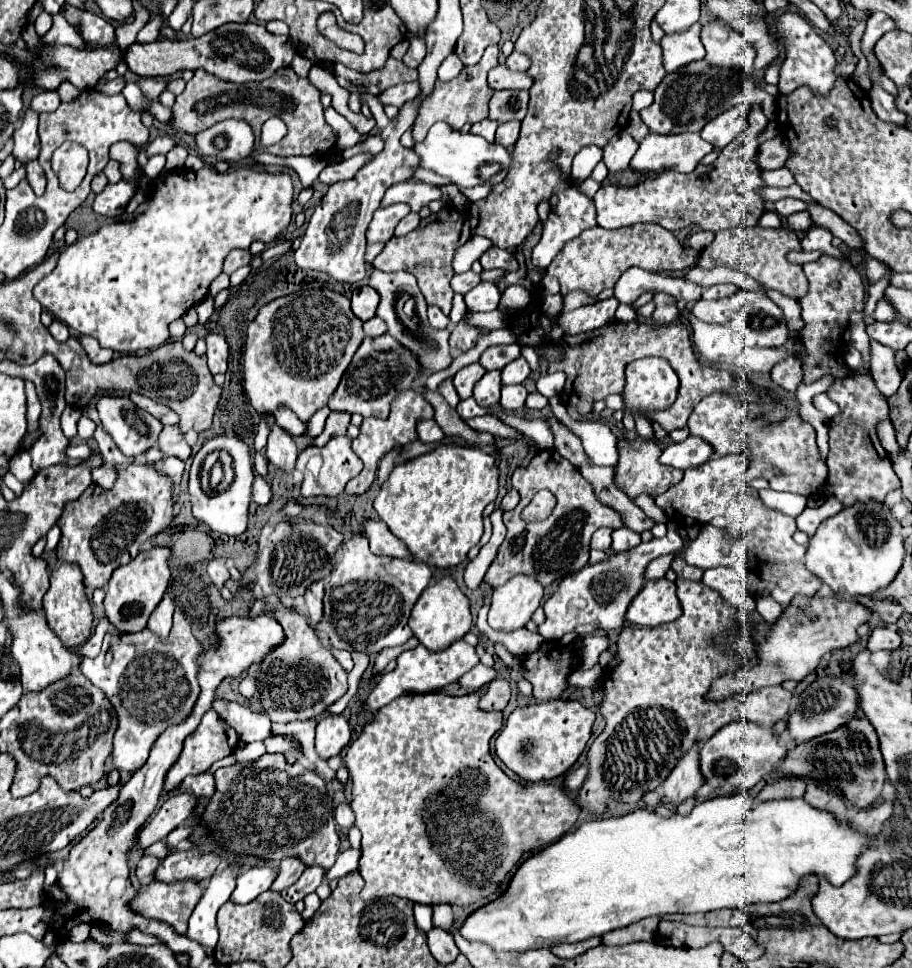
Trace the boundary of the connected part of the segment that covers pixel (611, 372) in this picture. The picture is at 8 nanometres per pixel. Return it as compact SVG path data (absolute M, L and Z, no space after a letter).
M635 320L635 322L611 322L609 326L601 326L591 332L581 334L565 334L559 342L563 348L563 356L557 362L551 362L547 372L563 372L567 376L567 382L561 390L561 402L565 406L575 406L579 414L589 414L593 410L593 402L605 400L609 394L623 394L625 388L625 366L633 360L647 358L647 356L659 356L665 358L671 368L679 376L679 396L677 400L659 412L649 414L651 422L659 422L667 432L683 428L697 406L697 402L711 394L721 392L725 388L733 388L735 378L725 368L713 368L711 364L699 362L689 330L683 324L665 326L665 324L653 324L647 320Z

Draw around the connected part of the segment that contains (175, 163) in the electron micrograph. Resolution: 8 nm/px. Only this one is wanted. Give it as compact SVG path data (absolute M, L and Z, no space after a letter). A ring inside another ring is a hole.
M173 148L169 154L166 154L166 166L165 170L173 170L173 168L179 168L183 166L187 160L187 150L185 148Z

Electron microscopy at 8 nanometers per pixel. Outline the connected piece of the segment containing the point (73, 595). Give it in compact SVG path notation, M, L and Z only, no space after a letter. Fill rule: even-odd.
M61 564L59 570L51 574L51 588L47 590L43 598L43 612L47 616L47 622L51 630L61 638L61 642L67 648L75 648L87 642L87 638L93 632L93 608L87 600L85 586L83 586L83 574L77 564Z

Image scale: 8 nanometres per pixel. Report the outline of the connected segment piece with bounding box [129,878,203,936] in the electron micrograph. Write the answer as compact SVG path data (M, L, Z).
M151 878L151 882L137 890L137 896L129 902L129 910L169 924L175 934L187 934L187 920L203 896L197 880L179 880L179 882L161 882Z

